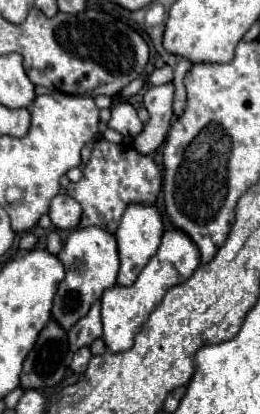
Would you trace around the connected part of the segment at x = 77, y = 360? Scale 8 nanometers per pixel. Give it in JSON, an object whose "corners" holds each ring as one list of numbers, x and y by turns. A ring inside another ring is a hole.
{"corners":[[81,348,79,352,75,352,75,356,73,356,73,362,71,362,71,370,73,370,75,374,83,374,83,372,87,370,89,358,91,358,91,352,89,352,89,348]]}

